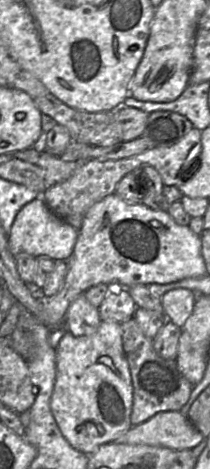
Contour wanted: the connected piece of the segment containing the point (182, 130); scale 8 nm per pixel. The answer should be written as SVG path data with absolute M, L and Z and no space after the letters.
M155 111L149 114L147 127L141 136L150 148L169 147L188 134L194 125L176 112Z

